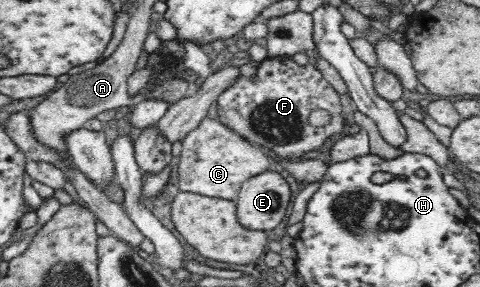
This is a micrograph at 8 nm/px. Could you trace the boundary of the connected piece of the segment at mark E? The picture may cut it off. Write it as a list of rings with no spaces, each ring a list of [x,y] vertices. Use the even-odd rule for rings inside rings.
[[[268,170],[240,188],[237,218],[248,229],[270,231],[280,225],[290,203],[290,187],[281,173]]]

